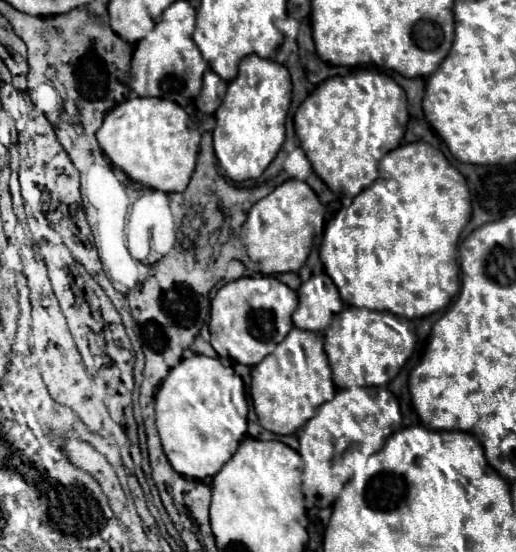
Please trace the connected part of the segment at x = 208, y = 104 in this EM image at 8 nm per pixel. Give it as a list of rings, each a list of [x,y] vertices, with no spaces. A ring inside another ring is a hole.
[[[207,70],[203,76],[201,93],[195,101],[196,108],[205,115],[212,115],[227,92],[227,82],[221,80],[213,70]]]

